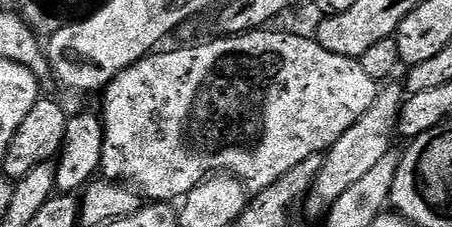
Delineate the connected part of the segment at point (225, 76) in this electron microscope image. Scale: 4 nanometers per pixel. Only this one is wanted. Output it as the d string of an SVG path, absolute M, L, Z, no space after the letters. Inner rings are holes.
M277 28L252 30L249 34L217 36L214 37L214 42L205 42L202 46L185 46L182 50L162 49L160 52L146 54L136 64L119 72L119 76L115 76L115 80L105 87L103 91L105 99L101 102L101 110L99 109L101 124L105 127L100 173L110 182L132 188L142 199L149 202L172 203L174 200L184 199L186 194L192 192L206 178L220 173L240 178L250 195L271 190L280 183L277 182L280 178L281 181L288 179L295 164L303 164L307 156L324 155L328 152L337 143L339 136L343 136L343 132L347 132L347 128L351 128L351 124L355 124L355 120L359 120L359 116L363 116L363 112L367 112L367 108L375 104L379 83L371 80L367 72L363 72L358 59L327 52L327 48L320 46L316 37L304 38L301 34L280 34L273 29Z

